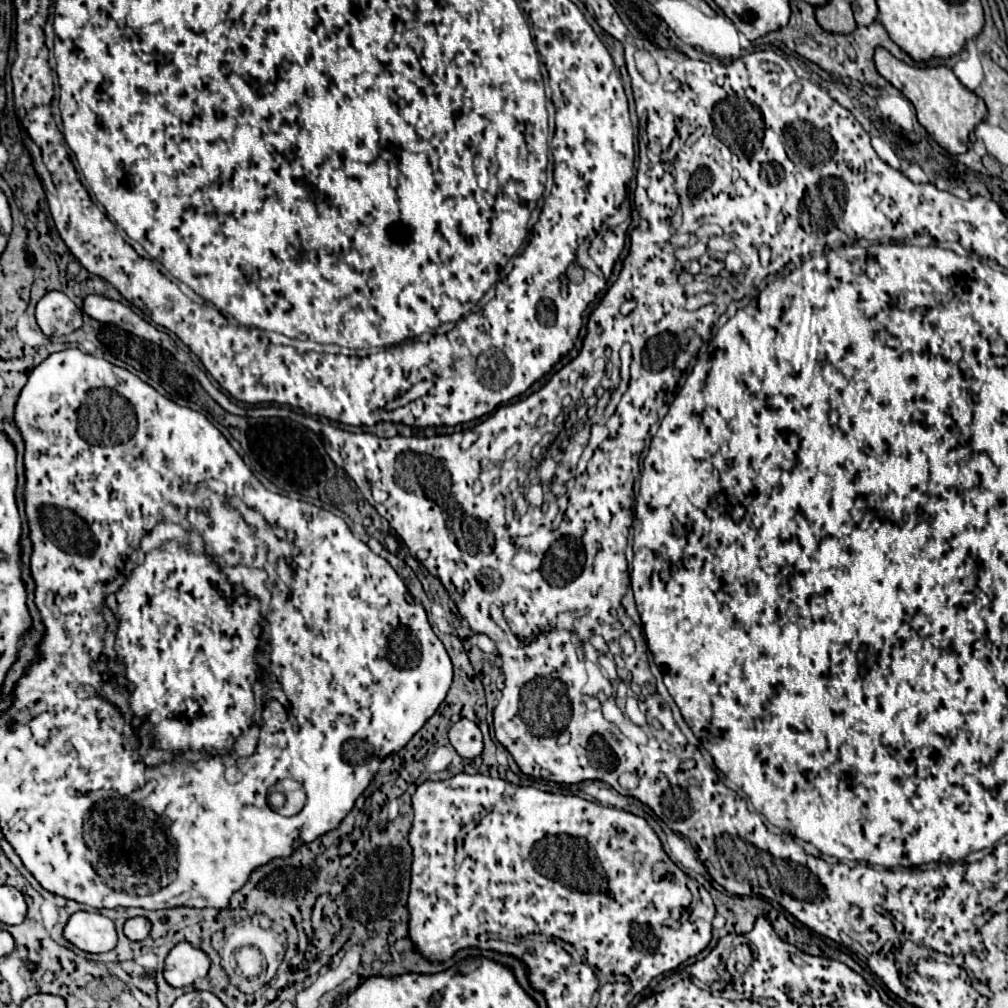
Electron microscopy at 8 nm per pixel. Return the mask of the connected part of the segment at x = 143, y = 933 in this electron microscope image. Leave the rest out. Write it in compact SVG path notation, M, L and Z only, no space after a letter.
M136 916L136 918L126 920L126 924L124 924L124 934L126 934L130 940L144 940L144 938L150 934L150 928L152 928L152 924L148 922L148 918Z

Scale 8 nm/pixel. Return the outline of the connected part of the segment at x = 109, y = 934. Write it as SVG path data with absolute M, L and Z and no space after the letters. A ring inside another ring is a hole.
M76 912L64 928L66 940L84 952L110 952L116 942L116 926L98 912Z

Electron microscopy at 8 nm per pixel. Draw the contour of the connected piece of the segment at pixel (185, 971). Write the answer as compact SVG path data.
M190 942L176 944L166 956L164 978L174 988L184 988L202 980L208 974L210 958Z

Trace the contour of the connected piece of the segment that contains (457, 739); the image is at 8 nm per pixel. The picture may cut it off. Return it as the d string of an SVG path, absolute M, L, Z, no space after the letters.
M466 718L458 720L450 728L450 742L454 750L466 760L472 760L482 754L482 732L474 722Z

